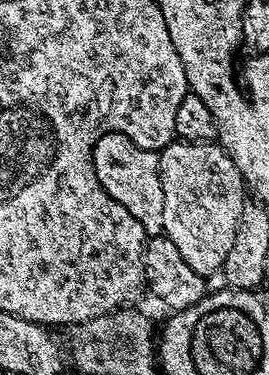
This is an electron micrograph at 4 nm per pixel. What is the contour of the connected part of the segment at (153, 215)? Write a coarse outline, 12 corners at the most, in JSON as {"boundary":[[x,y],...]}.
{"boundary":[[109,133],[93,148],[99,185],[157,233],[168,220],[161,157]]}

